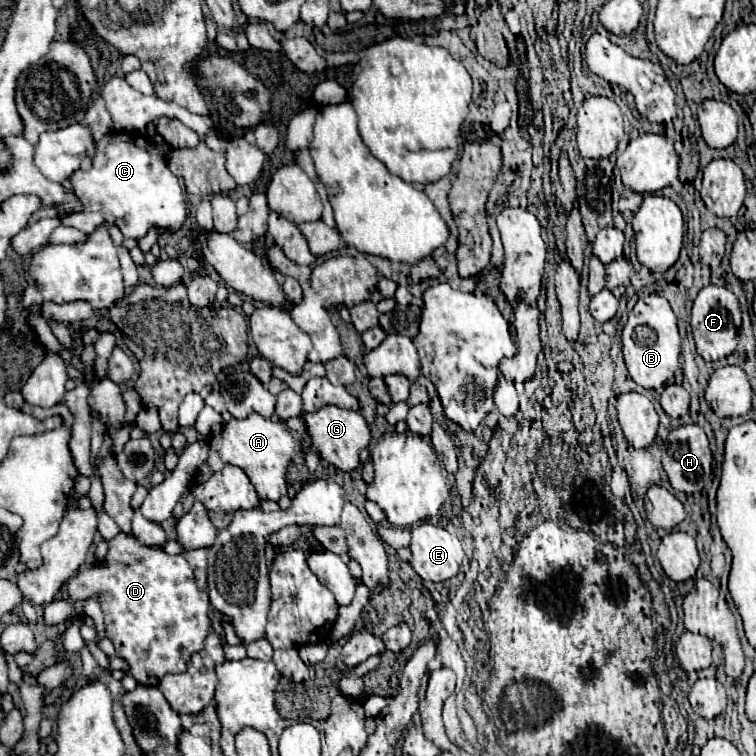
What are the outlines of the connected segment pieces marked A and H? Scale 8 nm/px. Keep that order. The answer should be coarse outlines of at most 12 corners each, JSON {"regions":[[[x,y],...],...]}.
{"regions":[[[257,413],[231,419],[209,439],[199,483],[229,465],[261,499],[287,493],[297,443]],[[699,425],[667,435],[661,461],[675,491],[701,491],[713,455]]]}

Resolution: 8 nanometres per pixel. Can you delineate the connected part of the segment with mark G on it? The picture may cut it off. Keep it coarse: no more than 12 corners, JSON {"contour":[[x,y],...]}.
{"contour":[[327,405],[303,413],[321,459],[359,467],[371,439],[359,411]]}

